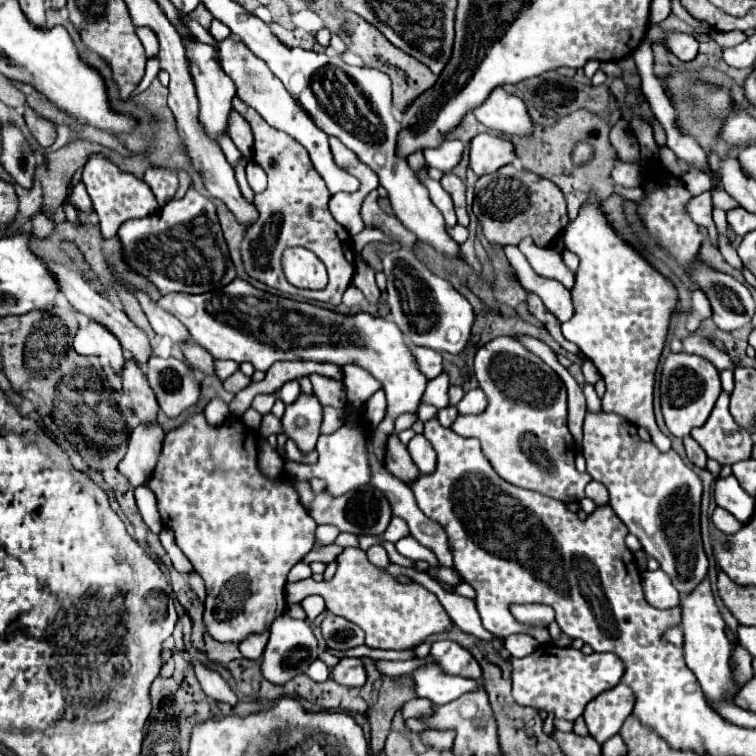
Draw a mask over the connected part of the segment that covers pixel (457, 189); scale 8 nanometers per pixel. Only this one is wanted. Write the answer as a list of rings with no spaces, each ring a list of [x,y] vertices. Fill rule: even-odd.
[[[446,173],[442,179],[440,179],[442,187],[450,193],[452,201],[454,201],[454,207],[456,207],[456,215],[458,215],[458,223],[468,227],[468,213],[466,213],[466,185],[462,183],[462,179],[458,179],[454,173]]]

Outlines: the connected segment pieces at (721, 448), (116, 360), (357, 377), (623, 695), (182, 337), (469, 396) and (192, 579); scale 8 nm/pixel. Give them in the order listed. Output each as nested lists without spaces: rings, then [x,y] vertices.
[[[720,393],[714,411],[710,413],[706,425],[692,429],[692,437],[706,451],[706,455],[720,465],[734,465],[750,457],[752,439],[750,433],[738,427],[728,411],[728,395]]]
[[[88,323],[88,325],[80,327],[76,337],[74,337],[74,349],[76,349],[76,345],[78,345],[78,351],[82,355],[106,357],[106,361],[110,363],[114,373],[116,375],[122,373],[122,365],[126,363],[122,345],[118,345],[118,339],[102,325]]]
[[[346,365],[342,367],[344,371],[344,377],[342,377],[342,383],[346,387],[346,397],[348,397],[348,403],[362,413],[364,409],[364,403],[370,399],[372,393],[376,393],[380,389],[380,383],[368,373],[364,371],[362,367],[358,365]]]
[[[616,685],[614,689],[608,689],[606,693],[594,697],[594,701],[590,701],[590,705],[584,709],[584,719],[590,735],[598,743],[610,739],[620,731],[622,723],[632,711],[632,705],[634,697],[626,685]]]
[[[136,293],[144,313],[148,315],[148,321],[152,325],[152,329],[162,335],[168,337],[172,343],[180,345],[180,341],[192,341],[190,333],[186,333],[186,327],[182,323],[178,323],[178,319],[170,313],[166,313],[164,309],[160,309],[156,303],[150,301],[150,297],[146,293]]]
[[[480,387],[470,389],[470,391],[462,397],[462,401],[456,405],[456,409],[458,409],[460,415],[466,415],[466,413],[478,415],[478,413],[482,413],[482,411],[486,409],[486,397],[484,397],[484,391],[482,391]]]
[[[190,571],[188,575],[188,583],[190,583],[190,587],[192,587],[192,591],[204,601],[204,597],[206,597],[206,591],[204,591],[204,581],[202,581],[202,577],[196,573],[196,571]]]

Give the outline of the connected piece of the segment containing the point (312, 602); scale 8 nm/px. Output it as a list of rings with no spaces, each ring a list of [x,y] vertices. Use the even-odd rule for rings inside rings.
[[[318,595],[306,597],[300,605],[302,605],[302,609],[306,611],[308,621],[314,621],[314,619],[324,611],[324,601],[322,601],[322,597],[318,597]]]

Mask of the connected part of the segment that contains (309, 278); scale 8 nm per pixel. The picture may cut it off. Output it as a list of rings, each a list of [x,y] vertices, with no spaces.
[[[294,247],[282,257],[282,267],[286,279],[302,289],[324,289],[328,283],[326,269],[322,261],[308,249]]]

